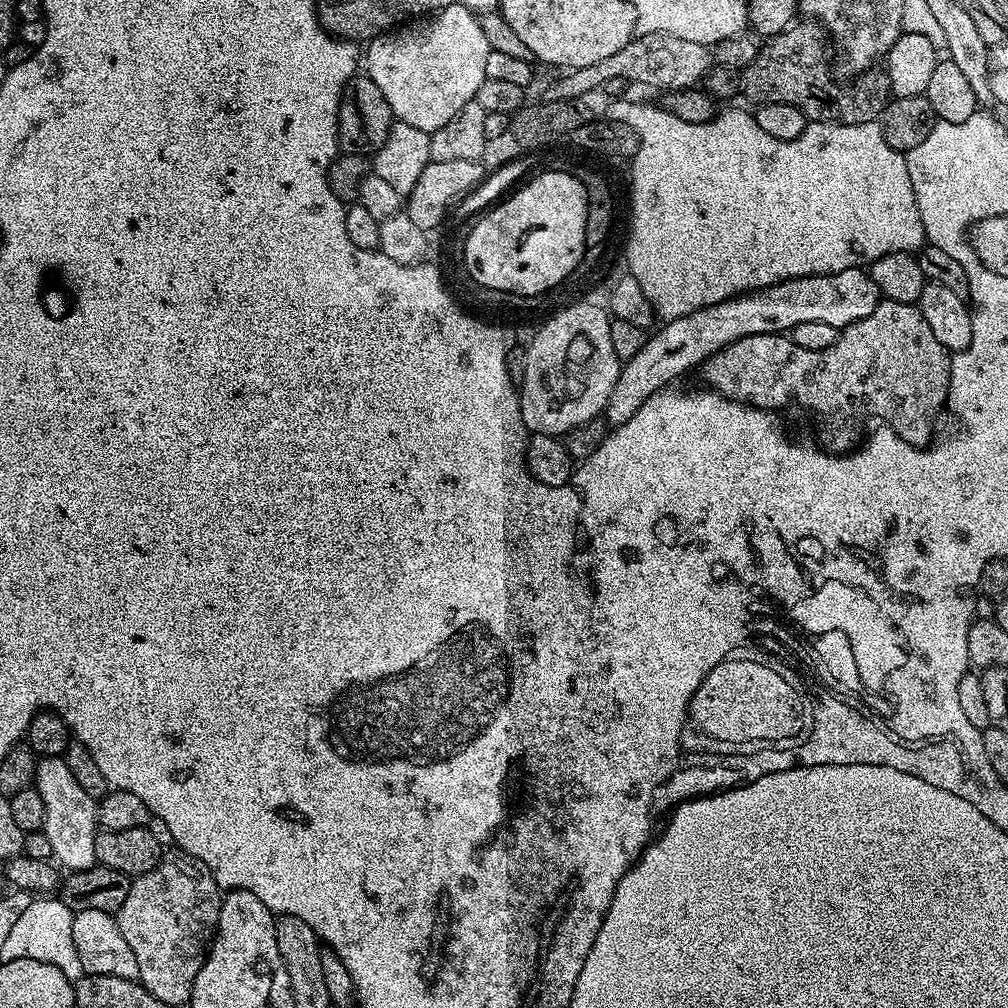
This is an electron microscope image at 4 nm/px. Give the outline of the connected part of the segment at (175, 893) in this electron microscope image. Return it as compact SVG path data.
M183 854L175 855L165 855L154 866L154 870L135 877L129 886L126 900L115 913L116 925L122 938L126 938L126 946L134 950L134 962L138 962L140 975L139 983L144 985L147 992L154 994L158 1002L166 1002L170 1006L187 1005L191 1001L194 978L204 965L204 958L208 954L213 936L216 935L222 899L222 890L216 884L212 871L201 860Z

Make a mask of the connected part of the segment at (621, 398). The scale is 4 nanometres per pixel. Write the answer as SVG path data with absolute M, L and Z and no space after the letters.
M863 267L851 268L850 270L838 270L829 276L803 276L793 280L779 280L768 288L758 288L754 292L741 292L731 296L729 300L723 300L717 304L706 306L702 310L694 310L685 316L679 316L673 320L661 323L660 329L649 335L648 341L634 354L634 358L623 361L618 382L614 382L614 390L606 402L602 416L612 428L622 426L622 422L630 422L634 414L638 414L638 406L646 402L646 398L653 396L655 392L667 389L683 372L691 368L699 369L705 360L711 358L715 352L738 342L738 338L746 338L754 334L784 334L798 322L827 322L828 325L842 329L847 324L858 322L871 314L874 306L880 304L882 297L878 286L874 286L874 278L871 271Z

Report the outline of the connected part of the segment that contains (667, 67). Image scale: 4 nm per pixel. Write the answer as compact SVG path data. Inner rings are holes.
M643 32L635 35L626 46L596 62L591 66L571 69L563 73L562 78L552 83L545 99L550 102L561 102L599 91L604 82L613 77L625 77L631 84L642 84L648 88L660 88L661 93L697 87L714 65L714 56L709 45L698 42L686 42L686 38L674 38L674 34L661 32Z

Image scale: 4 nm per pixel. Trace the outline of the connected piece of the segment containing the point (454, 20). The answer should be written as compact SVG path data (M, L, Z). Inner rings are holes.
M453 2L441 12L405 23L367 41L362 64L368 67L365 68L366 74L374 86L382 90L382 98L390 102L393 117L401 124L418 126L418 130L431 134L446 126L446 122L450 122L450 118L454 118L454 114L458 114L466 102L475 100L478 86L482 86L482 82L488 79L486 58L489 51L477 13L471 12L462 2Z

